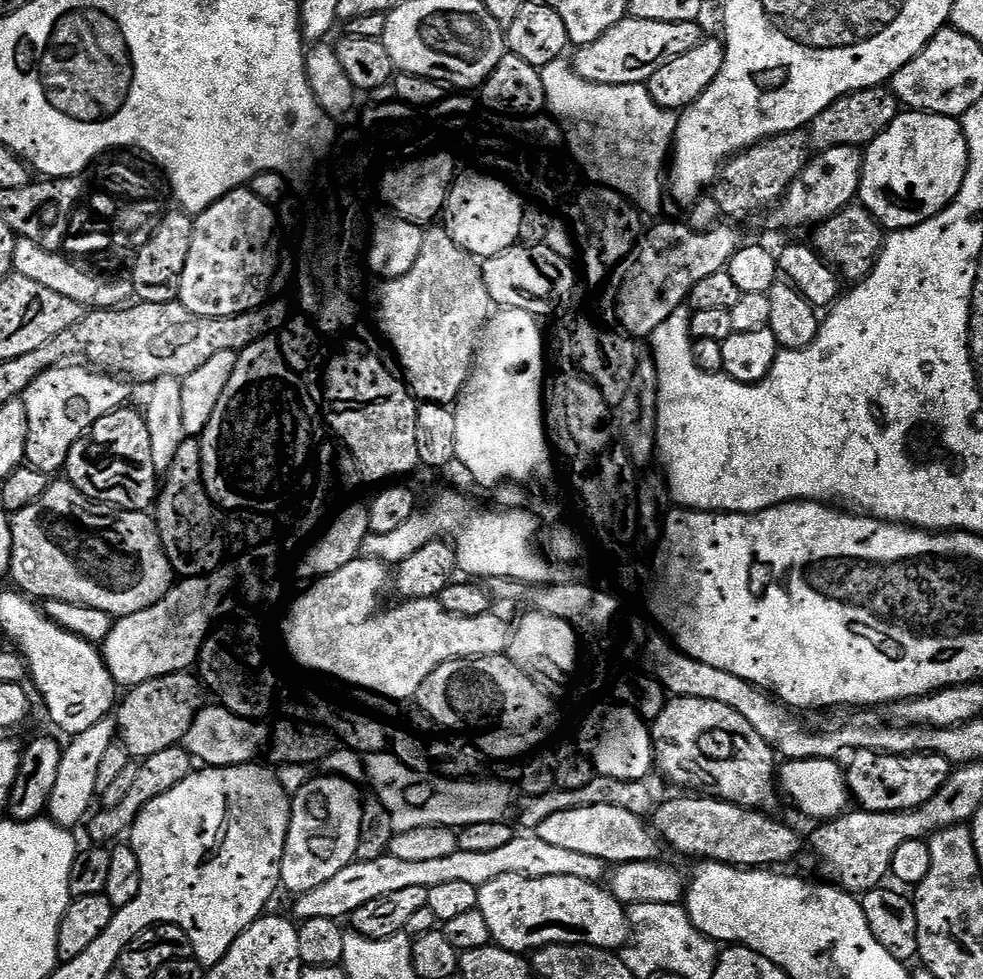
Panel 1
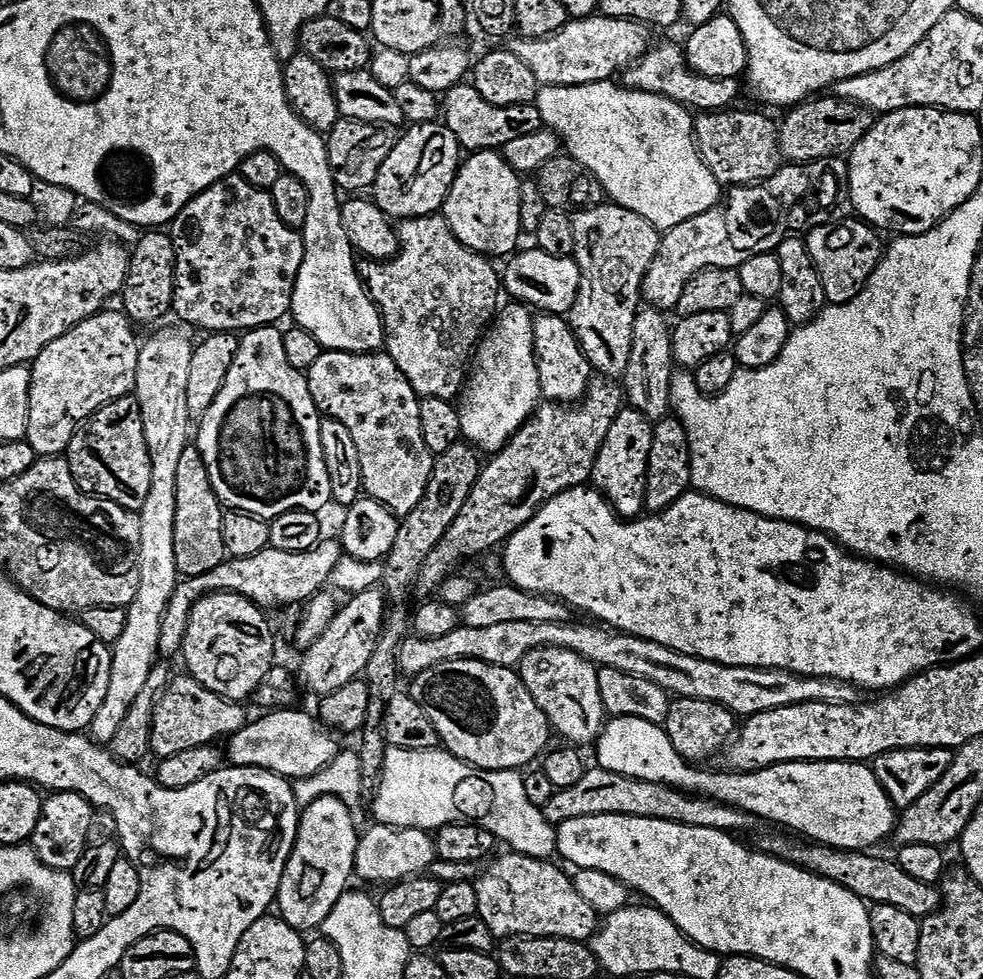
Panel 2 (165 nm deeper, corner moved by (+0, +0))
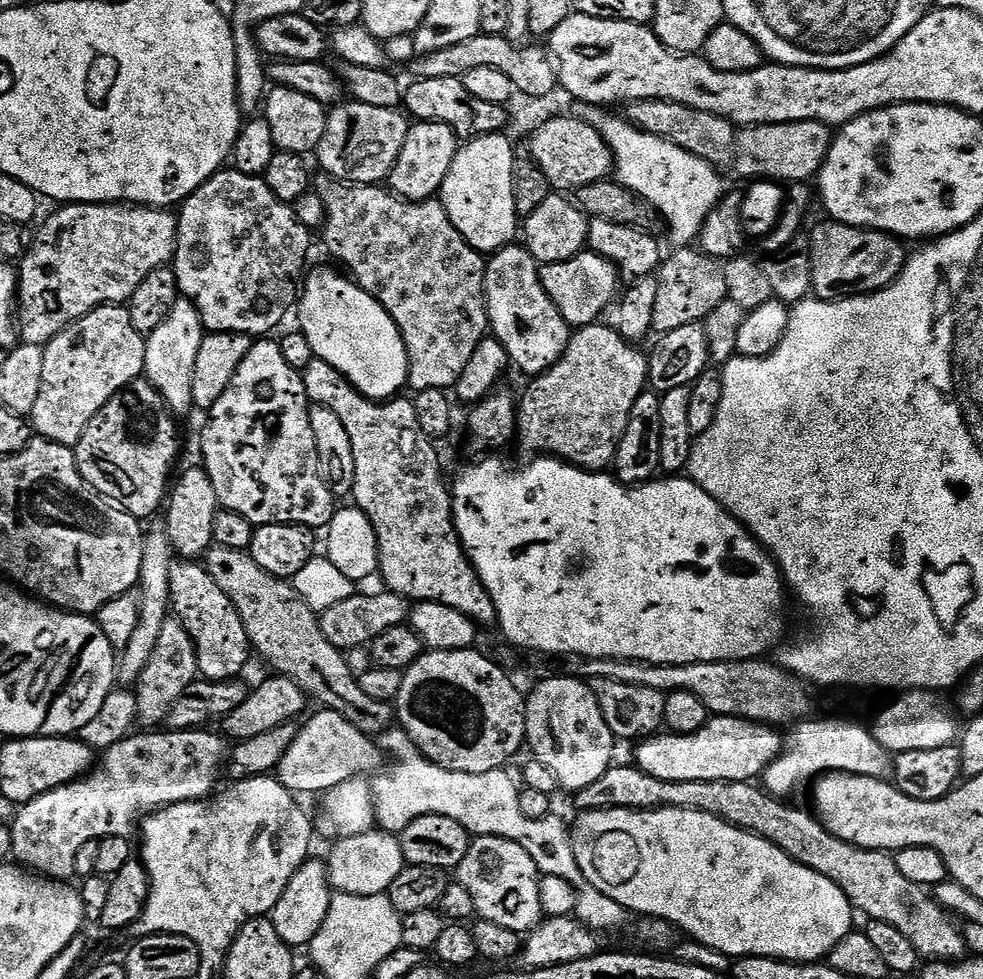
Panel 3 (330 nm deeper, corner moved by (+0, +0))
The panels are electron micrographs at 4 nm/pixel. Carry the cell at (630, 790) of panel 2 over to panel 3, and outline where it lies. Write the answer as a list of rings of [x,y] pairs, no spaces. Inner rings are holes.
[[[613,766],[606,774],[602,774],[602,778],[598,778],[598,782],[590,782],[575,793],[574,800],[578,806],[577,809],[586,812],[597,812],[600,808],[638,808],[641,812],[651,812],[654,808],[681,808],[714,814],[714,818],[722,818],[728,824],[733,824],[735,828],[744,828],[756,836],[766,838],[771,844],[782,849],[791,860],[797,860],[802,866],[830,878],[830,882],[834,882],[844,891],[857,913],[865,912],[868,920],[890,922],[892,926],[902,930],[902,934],[906,934],[906,938],[914,942],[917,952],[925,961],[956,962],[965,955],[966,943],[961,925],[959,923],[956,925],[952,921],[955,919],[936,901],[935,895],[929,889],[910,882],[910,878],[902,875],[902,870],[898,870],[896,865],[895,855],[869,848],[859,848],[856,844],[846,842],[827,832],[824,825],[811,811],[808,813],[800,808],[791,808],[788,802],[773,796],[763,787],[755,788],[756,786],[755,783],[746,780],[742,782],[664,782],[662,778],[654,778],[635,766],[629,766],[629,768]]]

